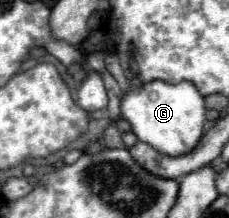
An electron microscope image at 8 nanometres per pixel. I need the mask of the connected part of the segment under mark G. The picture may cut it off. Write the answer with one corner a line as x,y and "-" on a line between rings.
150,81
142,83
140,87
132,87
122,97
120,111
140,141
172,157
192,151
204,133
204,121
206,121
204,97
190,81
182,81
176,85
164,81

